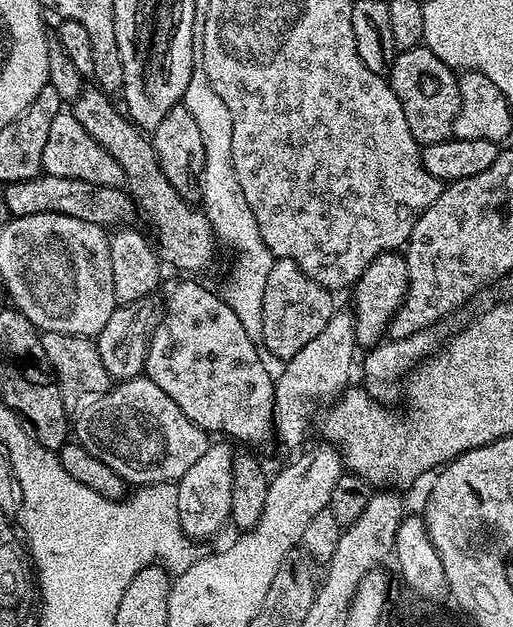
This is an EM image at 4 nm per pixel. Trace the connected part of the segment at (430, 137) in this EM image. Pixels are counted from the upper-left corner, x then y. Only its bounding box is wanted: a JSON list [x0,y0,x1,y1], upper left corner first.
[390,46,460,144]

